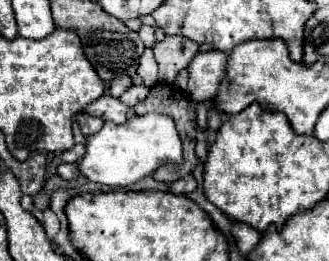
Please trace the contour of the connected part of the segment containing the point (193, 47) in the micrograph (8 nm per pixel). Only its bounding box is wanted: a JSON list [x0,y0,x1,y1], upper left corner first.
[140,26,198,82]

